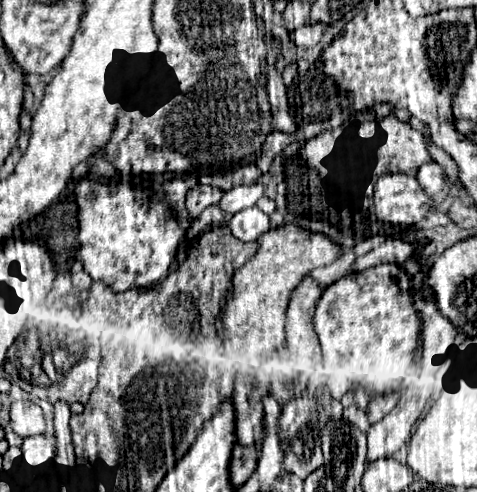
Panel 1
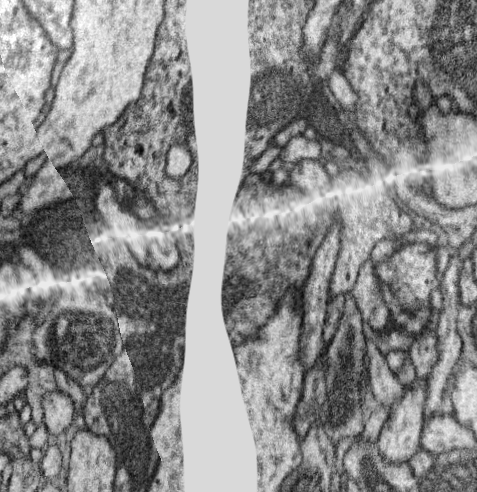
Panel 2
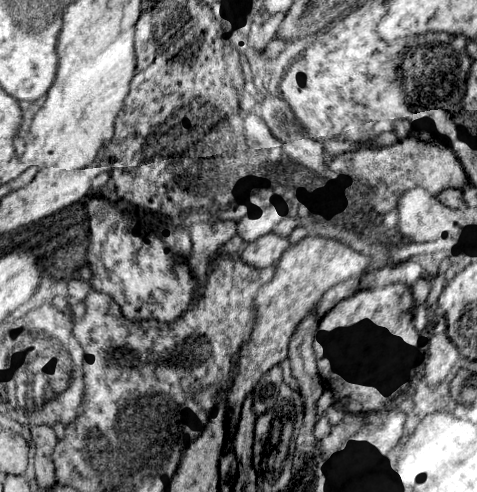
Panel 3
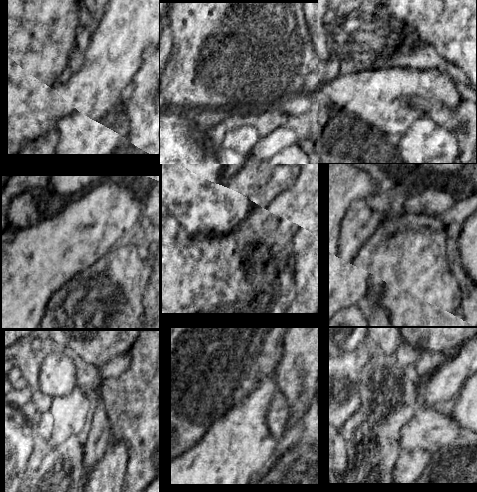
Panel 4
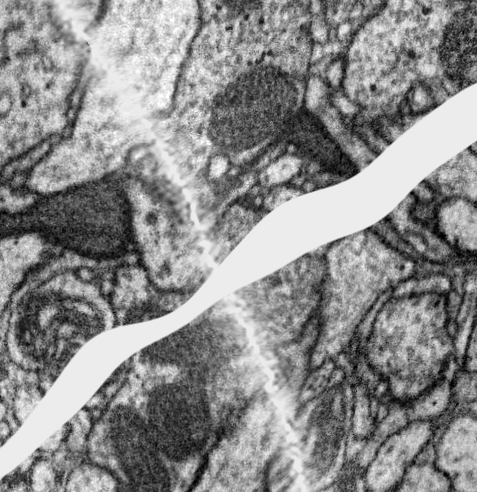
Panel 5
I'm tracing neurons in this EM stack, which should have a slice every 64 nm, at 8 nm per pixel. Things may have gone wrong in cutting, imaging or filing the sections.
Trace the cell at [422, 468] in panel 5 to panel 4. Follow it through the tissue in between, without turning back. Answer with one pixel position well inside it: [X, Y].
[430, 430]

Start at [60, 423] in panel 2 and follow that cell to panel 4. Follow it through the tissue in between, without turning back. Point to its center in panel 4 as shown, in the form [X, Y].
[59, 376]

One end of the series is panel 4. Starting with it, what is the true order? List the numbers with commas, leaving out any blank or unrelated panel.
4, 1, 3, 5, 2

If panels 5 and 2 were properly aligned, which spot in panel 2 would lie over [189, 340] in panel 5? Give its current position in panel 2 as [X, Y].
[164, 301]

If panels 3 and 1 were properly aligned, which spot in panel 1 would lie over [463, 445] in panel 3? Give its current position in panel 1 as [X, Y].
[475, 428]

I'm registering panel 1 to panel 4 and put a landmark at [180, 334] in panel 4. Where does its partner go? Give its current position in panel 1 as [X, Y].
[127, 389]

